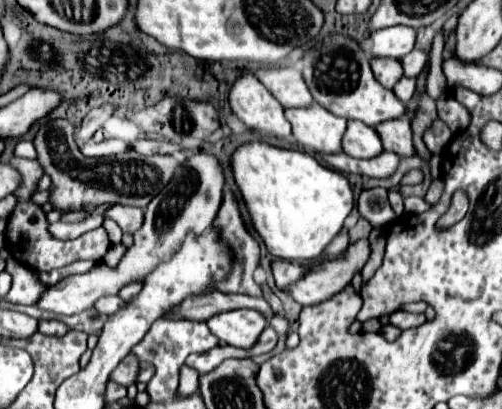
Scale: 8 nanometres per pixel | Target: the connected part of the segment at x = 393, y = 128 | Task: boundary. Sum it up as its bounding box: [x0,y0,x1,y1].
[375,119,415,157]

